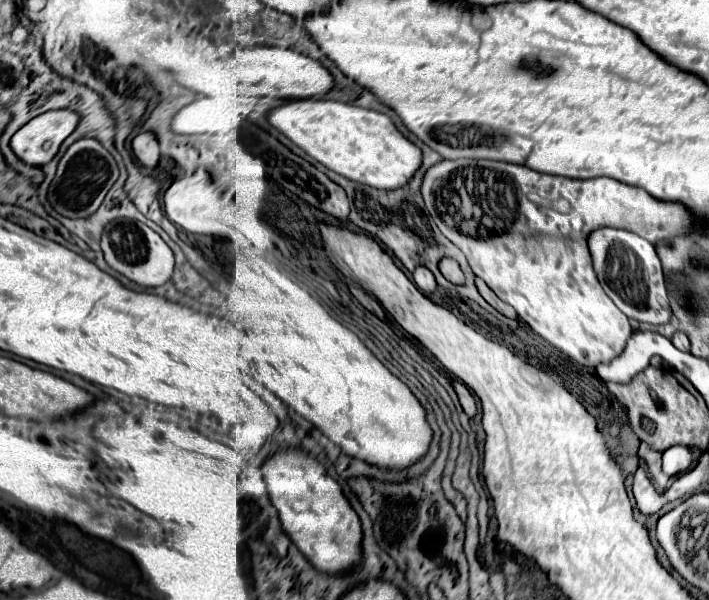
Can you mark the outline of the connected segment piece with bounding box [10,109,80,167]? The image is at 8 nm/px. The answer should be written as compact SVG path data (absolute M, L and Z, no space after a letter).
M46 111L22 125L10 139L12 151L28 165L42 167L78 125L76 111Z

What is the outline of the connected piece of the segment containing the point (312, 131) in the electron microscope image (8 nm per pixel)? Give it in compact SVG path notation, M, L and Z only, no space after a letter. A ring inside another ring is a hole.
M304 99L276 107L270 111L268 119L276 129L328 169L376 189L392 191L408 185L422 165L422 149L406 139L388 115L378 111L354 107L342 101ZM372 131L380 135L374 137L370 135Z

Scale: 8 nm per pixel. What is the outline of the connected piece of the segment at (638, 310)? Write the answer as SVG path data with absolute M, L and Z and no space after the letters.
M602 227L588 235L588 247L594 261L594 271L606 295L628 317L644 323L668 323L672 309L664 285L662 265L652 243L616 227Z

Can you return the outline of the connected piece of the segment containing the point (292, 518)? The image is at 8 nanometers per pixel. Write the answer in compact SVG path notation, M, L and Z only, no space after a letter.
M280 451L274 457L270 457L262 465L264 481L272 499L272 505L278 509L280 523L292 543L300 549L300 553L318 567L324 575L344 575L350 573L362 559L362 527L358 513L352 509L348 499L344 499L342 487L328 475L324 465L320 465L314 457L308 457L304 451Z

